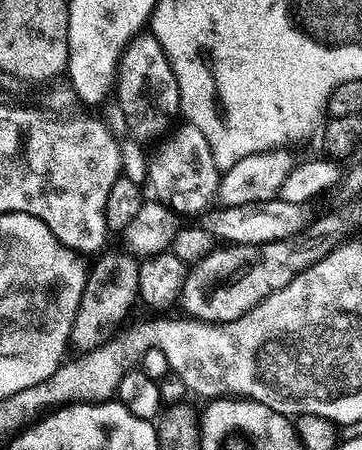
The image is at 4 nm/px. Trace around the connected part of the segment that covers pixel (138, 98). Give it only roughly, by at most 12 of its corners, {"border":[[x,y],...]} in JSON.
{"border":[[154,34],[119,61],[113,94],[128,135],[162,139],[181,114]]}

